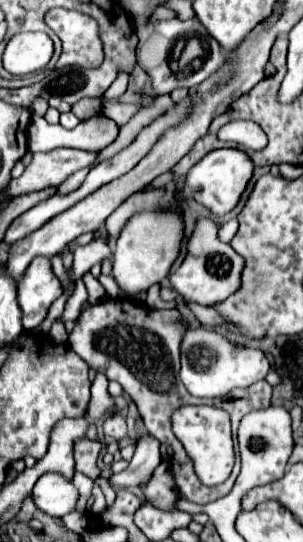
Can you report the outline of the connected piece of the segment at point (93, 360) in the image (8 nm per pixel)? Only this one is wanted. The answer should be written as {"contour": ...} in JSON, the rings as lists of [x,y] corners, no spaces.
{"contour":[[[110,298],[100,304],[88,306],[80,314],[74,330],[70,332],[68,344],[92,370],[102,372],[108,380],[118,382],[126,390],[126,394],[136,402],[146,430],[160,442],[166,442],[174,448],[172,466],[174,466],[174,476],[178,478],[178,488],[182,490],[182,498],[204,506],[208,502],[214,502],[214,500],[226,496],[232,490],[232,484],[238,476],[240,466],[234,466],[230,478],[226,482],[222,482],[220,486],[204,486],[198,480],[198,476],[194,474],[194,464],[192,464],[190,456],[186,454],[182,442],[172,432],[172,412],[186,404],[212,404],[212,406],[226,410],[232,416],[234,414],[240,416],[242,410],[240,412],[234,410],[236,402],[270,400],[272,388],[266,380],[260,380],[258,384],[254,384],[250,388],[232,390],[222,400],[220,398],[200,400],[200,398],[190,396],[178,378],[180,344],[182,344],[184,332],[186,332],[186,328],[182,324],[182,316],[176,308],[174,310],[152,310],[152,308],[142,306],[140,302],[136,306],[132,300],[126,300],[126,298],[116,298],[116,300]]]}

